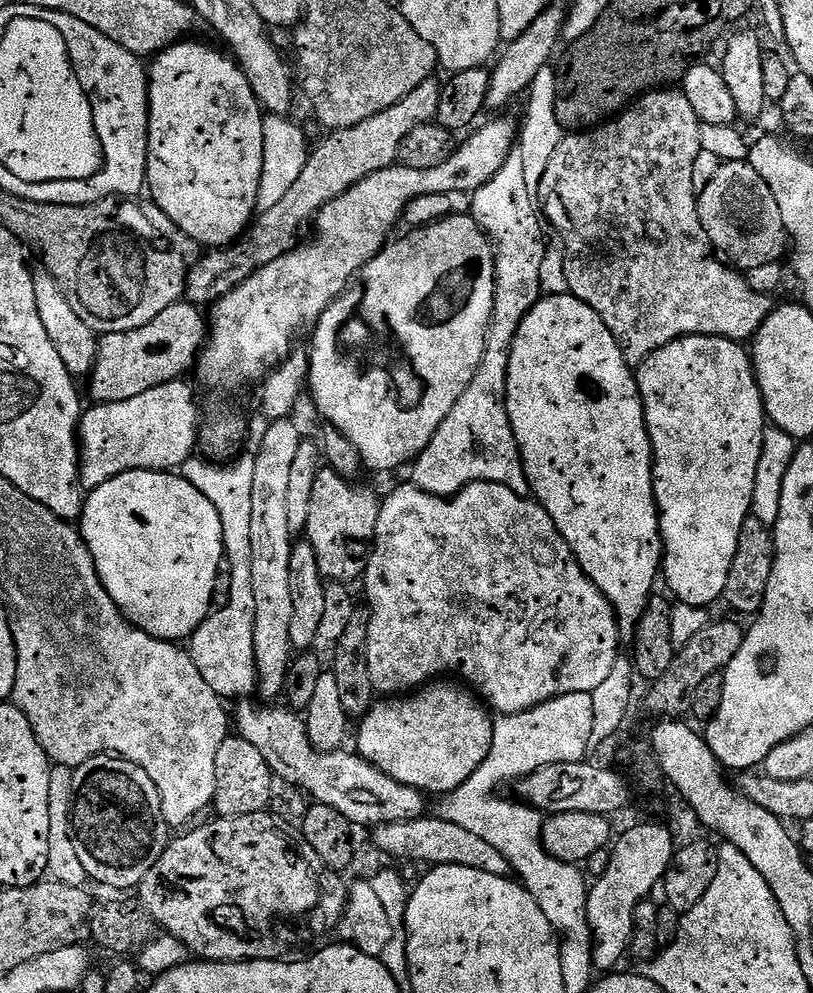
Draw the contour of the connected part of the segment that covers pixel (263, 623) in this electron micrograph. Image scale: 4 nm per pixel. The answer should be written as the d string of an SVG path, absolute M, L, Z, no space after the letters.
M295 419L273 420L260 440L260 449L254 452L254 494L250 506L250 546L252 547L252 601L256 611L254 622L254 676L260 679L260 692L265 701L284 696L288 667L294 659L290 640L293 617L293 599L290 598L290 560L294 533L290 514L286 514L286 498L290 487L290 470L302 443L300 428Z

